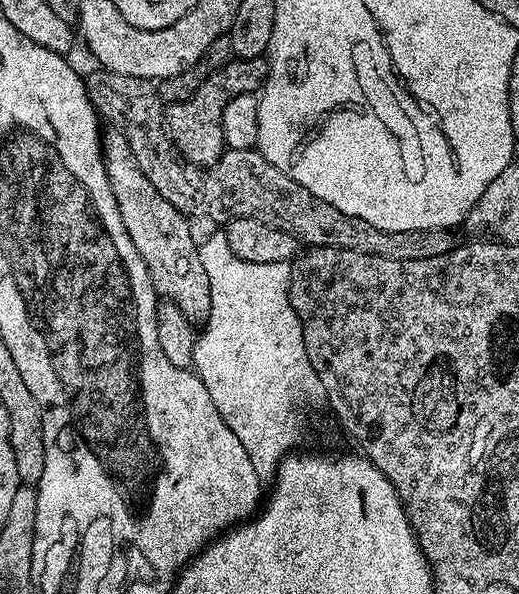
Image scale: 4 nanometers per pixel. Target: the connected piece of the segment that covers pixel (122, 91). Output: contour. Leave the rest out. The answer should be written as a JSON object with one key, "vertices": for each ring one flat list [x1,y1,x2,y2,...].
{"vertices":[[97,70,91,76,85,77,86,93,94,103,94,110,99,117,110,119,113,127,119,128,128,138,128,146,132,146,132,154,136,154,136,162,140,162,140,170,160,190,160,198,168,198,176,210,180,210,187,218,207,216,210,220,235,220,236,218,256,218,256,222,264,222,268,226,276,226,276,230,284,230,292,234,306,246,319,248,346,248,350,252,367,252,370,256,383,256,393,260,427,260,433,256,443,256,456,247,455,233,450,230,435,230,433,232,380,232,368,226,363,220,353,220,345,216,336,206,328,206,320,198,308,194,304,186,292,182,288,174,276,170,272,162,264,159,254,148,227,148,221,158,211,168,205,170,189,163,180,162,179,153,172,143,164,127,164,105,158,89,151,81,132,78,124,74,116,74,105,70]]}

